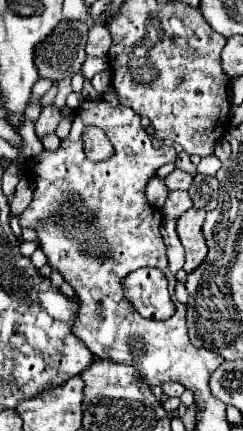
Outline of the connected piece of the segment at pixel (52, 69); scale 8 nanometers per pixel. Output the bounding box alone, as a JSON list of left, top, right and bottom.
[36,19,88,81]

